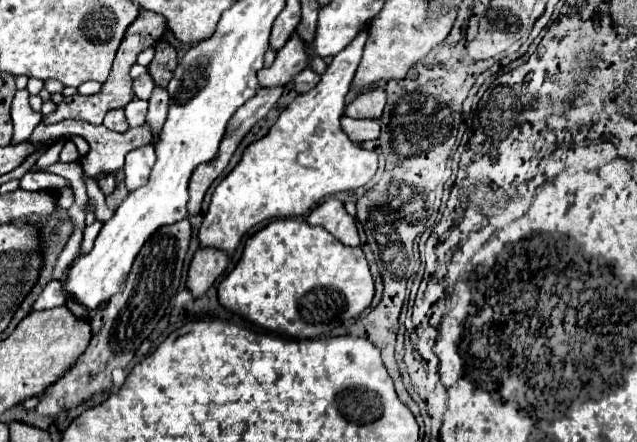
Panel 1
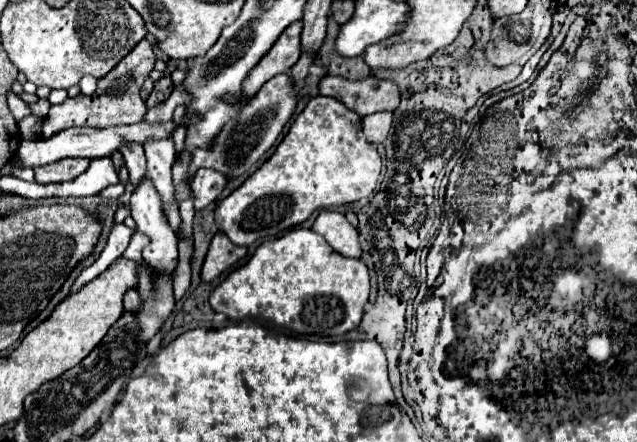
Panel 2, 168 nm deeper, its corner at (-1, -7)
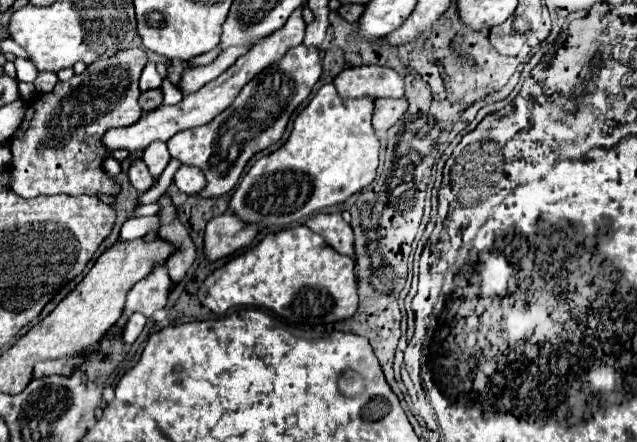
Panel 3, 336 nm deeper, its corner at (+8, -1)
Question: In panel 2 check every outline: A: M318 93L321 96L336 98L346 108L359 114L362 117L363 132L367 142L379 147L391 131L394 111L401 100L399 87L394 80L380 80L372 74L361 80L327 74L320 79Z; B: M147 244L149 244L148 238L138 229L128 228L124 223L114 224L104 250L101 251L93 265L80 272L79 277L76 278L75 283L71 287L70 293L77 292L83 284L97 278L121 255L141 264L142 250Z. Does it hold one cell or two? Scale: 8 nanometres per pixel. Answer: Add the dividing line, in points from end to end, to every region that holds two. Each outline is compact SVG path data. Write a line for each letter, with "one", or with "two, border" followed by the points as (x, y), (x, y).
A: two, border (393, 111), (374, 111), (362, 117)
B: two, border (136, 229), (131, 234), (123, 254)

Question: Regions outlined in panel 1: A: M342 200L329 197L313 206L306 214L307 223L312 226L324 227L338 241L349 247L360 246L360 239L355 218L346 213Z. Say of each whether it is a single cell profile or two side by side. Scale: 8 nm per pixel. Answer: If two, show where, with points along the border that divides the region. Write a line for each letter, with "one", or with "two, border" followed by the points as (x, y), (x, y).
A: one

